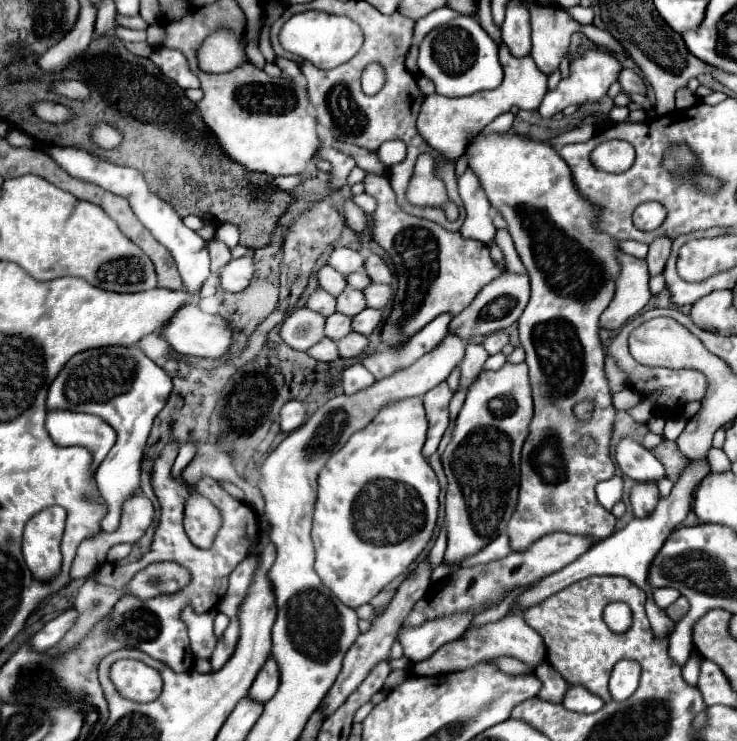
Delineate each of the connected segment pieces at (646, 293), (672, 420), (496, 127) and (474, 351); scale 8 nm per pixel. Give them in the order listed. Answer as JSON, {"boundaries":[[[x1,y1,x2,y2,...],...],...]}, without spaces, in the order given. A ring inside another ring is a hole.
{"boundaries":[[[617,253,617,261,621,265,621,271,615,281,615,295,599,321,603,329,613,331,621,329,629,319,633,319,651,299,649,279,645,283,645,273,649,275,645,259]],[[681,415,679,417,669,417,667,423,665,423,665,439,675,441,681,435,681,431,685,429,685,423,687,423,687,419,683,419]],[[509,111,509,113,503,113,503,115,499,115,493,123,489,123,483,131,499,131,499,133,509,131,511,125,513,125,513,119,515,119,515,115,513,115,511,111]],[[469,343,467,345,467,353,465,353,465,359,461,361,461,385,459,385,459,389,463,389,463,387,469,387,471,383,473,383,473,379,479,375,479,371,481,371,481,367,483,367,483,363,487,361,487,357,489,357,489,353,483,349,483,345,479,343]]]}

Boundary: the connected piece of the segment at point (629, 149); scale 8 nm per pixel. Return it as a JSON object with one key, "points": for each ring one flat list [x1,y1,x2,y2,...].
{"points":[[605,141,593,151,593,165,609,173,621,173,629,169,633,165,633,159,633,145,625,141]]}

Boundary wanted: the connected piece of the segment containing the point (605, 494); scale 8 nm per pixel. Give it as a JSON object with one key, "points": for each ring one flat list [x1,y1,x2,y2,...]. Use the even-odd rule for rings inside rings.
{"points":[[617,473,611,481,603,481,597,485,597,499,603,507,611,512,614,505,621,500,623,494,623,479]]}

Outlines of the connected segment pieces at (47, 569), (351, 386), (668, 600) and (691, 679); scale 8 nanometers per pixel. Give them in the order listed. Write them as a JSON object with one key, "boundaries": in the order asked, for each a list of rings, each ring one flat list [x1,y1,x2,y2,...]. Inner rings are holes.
{"boundaries":[[[49,507,29,519,23,535,23,555,27,567,41,581,55,577,61,565,61,535,67,511,63,507]],[[355,363,355,365,347,367,347,369,343,369,341,377,343,377,343,391,345,393,355,393,359,389,365,389,373,381,371,379,373,375,361,363]],[[653,589,653,601,661,609,665,609,667,605,671,605,677,597,679,597,679,593,675,589]],[[691,655,687,661,687,665,683,667,683,679,689,685,697,685,697,675,699,675,699,659]]]}

